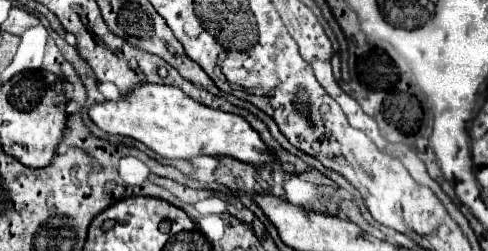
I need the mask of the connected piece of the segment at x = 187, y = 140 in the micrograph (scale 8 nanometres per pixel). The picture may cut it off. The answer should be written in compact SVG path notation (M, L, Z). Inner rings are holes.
M134 86L118 102L106 100L90 106L88 116L102 132L134 138L166 158L190 160L196 156L232 156L254 166L262 166L274 160L274 156L266 152L266 146L260 136L242 116L202 106L200 102L192 100L180 88L174 86Z

